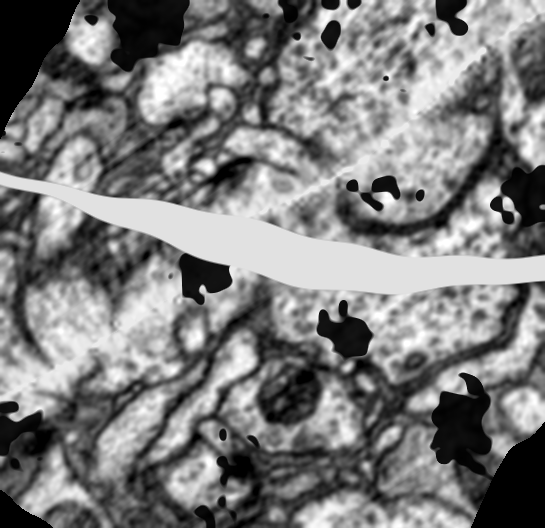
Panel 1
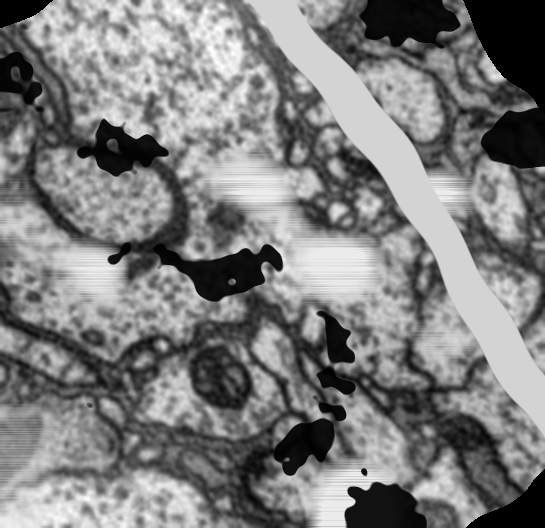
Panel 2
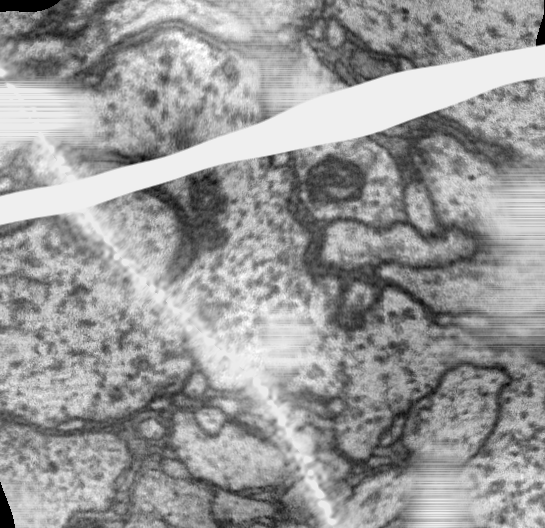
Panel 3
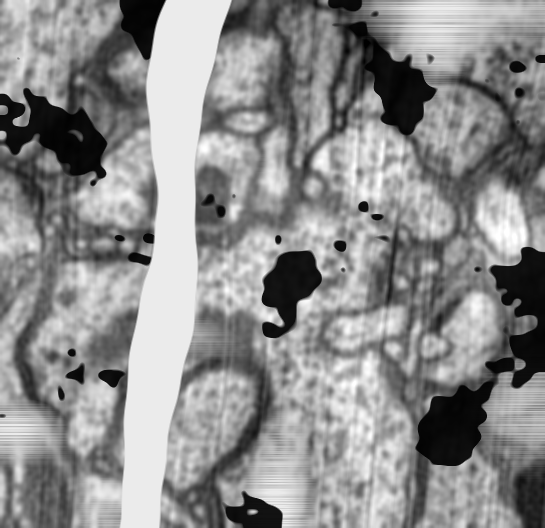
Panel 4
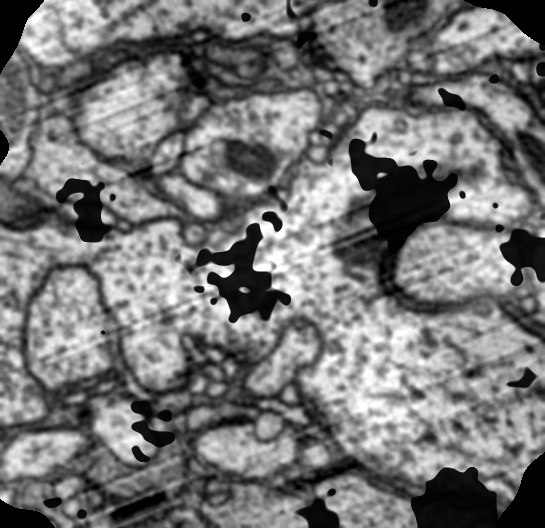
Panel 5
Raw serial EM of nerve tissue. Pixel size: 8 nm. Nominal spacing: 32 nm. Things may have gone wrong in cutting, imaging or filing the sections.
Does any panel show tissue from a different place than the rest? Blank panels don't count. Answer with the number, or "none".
none

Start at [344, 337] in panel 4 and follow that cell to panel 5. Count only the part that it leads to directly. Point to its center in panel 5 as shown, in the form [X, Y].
[300, 345]

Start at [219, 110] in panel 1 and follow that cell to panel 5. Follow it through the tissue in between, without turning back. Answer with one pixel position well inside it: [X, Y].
[268, 425]

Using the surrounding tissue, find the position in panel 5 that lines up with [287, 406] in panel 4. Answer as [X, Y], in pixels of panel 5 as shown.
[394, 329]

